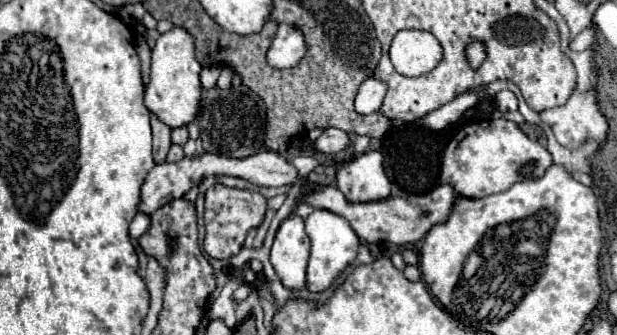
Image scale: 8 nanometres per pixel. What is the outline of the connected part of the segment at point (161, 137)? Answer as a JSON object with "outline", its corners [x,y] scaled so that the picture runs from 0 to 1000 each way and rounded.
{"outline":[[[246,343],[246,403],[250,403],[250,451],[246,451],[250,487],[263,487],[276,445],[276,379],[259,367],[250,343]]]}

